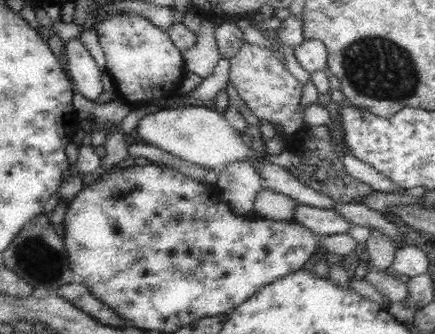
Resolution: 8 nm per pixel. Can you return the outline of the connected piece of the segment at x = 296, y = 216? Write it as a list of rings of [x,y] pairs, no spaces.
[[[298,204],[293,212],[290,222],[298,222],[307,228],[307,231],[319,235],[319,237],[332,237],[342,235],[350,225],[346,219],[339,217],[331,209],[320,209],[312,206]]]

